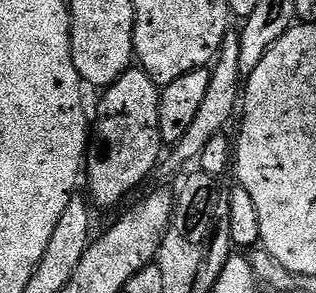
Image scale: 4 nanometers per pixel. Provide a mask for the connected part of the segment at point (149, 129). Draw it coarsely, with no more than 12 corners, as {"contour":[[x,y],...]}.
{"contour":[[130,68],[101,93],[86,150],[93,207],[160,158],[160,91]]}

